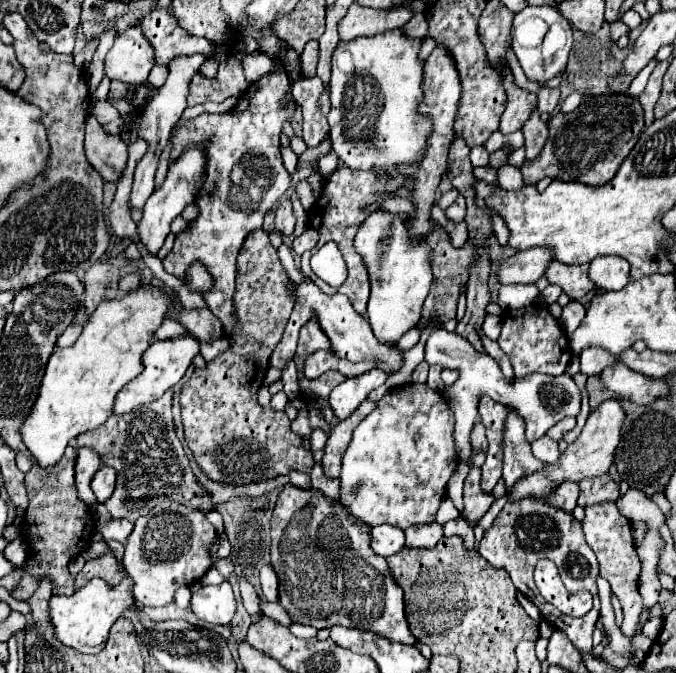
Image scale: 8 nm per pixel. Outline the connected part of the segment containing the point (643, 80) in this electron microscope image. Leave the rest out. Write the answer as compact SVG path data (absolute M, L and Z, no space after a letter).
M655 58L648 63L648 65L640 71L640 73L636 76L636 79L632 81L630 87L628 88L628 94L633 97L638 97L645 89L647 85L647 80L654 70L654 67L659 65L660 62L658 62Z

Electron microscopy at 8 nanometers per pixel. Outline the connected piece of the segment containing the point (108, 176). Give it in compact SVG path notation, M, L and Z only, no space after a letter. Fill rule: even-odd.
M94 115L86 119L84 155L106 183L118 183L128 161L128 147L116 135L106 135Z

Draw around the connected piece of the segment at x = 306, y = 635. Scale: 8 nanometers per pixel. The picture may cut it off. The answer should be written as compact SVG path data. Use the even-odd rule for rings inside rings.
M290 625L290 631L292 631L292 635L296 635L296 637L300 637L300 639L312 639L312 637L316 637L316 631L318 629L314 629L314 627L308 627L308 625Z

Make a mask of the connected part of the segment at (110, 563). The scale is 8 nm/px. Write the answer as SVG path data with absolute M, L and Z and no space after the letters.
M108 551L104 557L92 559L92 561L88 561L88 563L84 565L84 569L82 569L82 571L76 575L76 579L74 579L74 589L78 591L82 585L86 585L86 583L88 583L90 579L94 579L94 577L104 579L110 587L114 587L116 583L120 583L120 581L126 577L126 573L118 569L116 559L114 559L112 553Z

